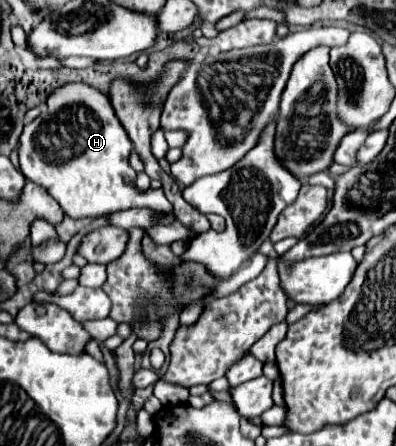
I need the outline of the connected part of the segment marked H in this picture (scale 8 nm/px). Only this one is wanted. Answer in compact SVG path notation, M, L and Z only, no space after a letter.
M68 82L64 86L54 88L46 98L46 110L24 126L18 152L22 174L28 180L44 186L48 194L52 194L52 198L58 200L64 214L72 218L98 218L108 212L128 208L150 208L158 214L172 214L172 204L164 196L162 188L148 188L144 192L136 188L136 170L128 164L132 142L124 132L124 126L120 126L110 98L88 84Z

